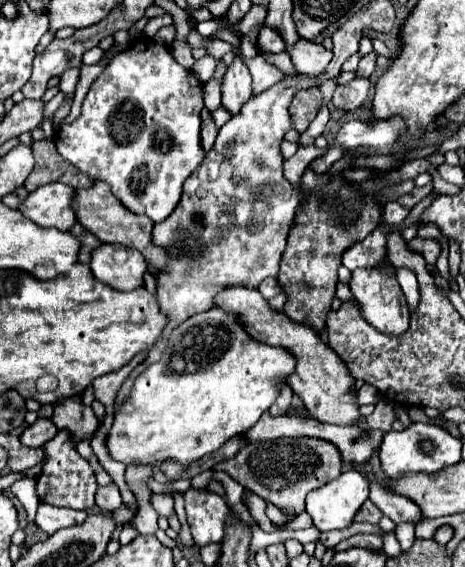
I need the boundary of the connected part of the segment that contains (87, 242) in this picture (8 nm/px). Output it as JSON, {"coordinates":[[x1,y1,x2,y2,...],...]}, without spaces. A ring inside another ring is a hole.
{"coordinates":[[75,223,75,225,73,225,71,233,81,241,79,261,81,261,81,263,89,263,89,261,91,261,91,251,93,251,95,247,99,247,99,245,101,245,101,241,99,241,93,233,89,233,87,229,83,229,79,223]]}

